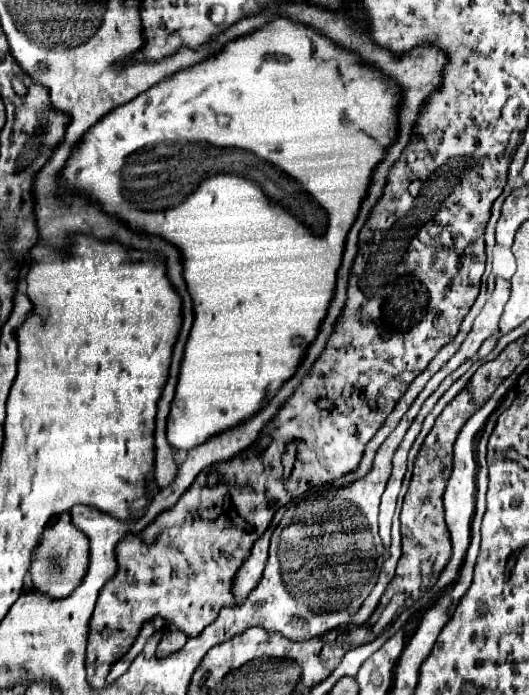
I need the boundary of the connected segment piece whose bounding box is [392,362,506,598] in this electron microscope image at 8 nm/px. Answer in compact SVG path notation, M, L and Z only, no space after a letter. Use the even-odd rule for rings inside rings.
M484 362L466 388L442 410L442 414L436 418L436 424L432 432L426 436L412 470L412 480L408 486L408 492L404 496L402 506L402 556L396 568L396 576L392 580L392 588L396 592L404 592L412 598L422 594L422 576L420 576L420 562L430 560L434 564L434 576L446 566L450 558L450 534L444 522L444 508L442 508L442 494L446 480L452 472L452 444L456 440L456 434L464 426L464 422L494 394L496 386L506 378L506 374L490 374L490 362Z

